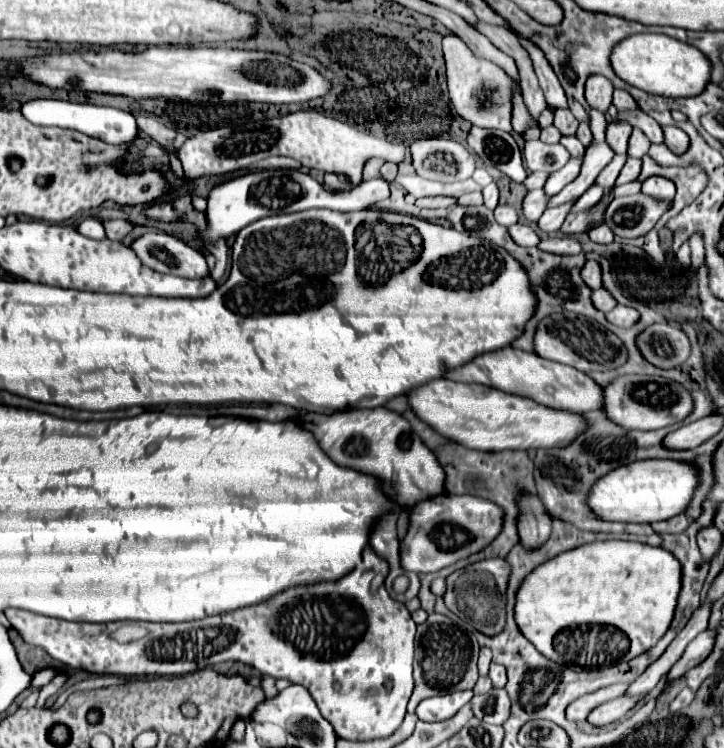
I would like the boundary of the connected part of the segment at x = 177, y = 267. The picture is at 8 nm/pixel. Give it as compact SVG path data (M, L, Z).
M150 231L138 237L130 247L146 267L158 273L178 275L186 279L204 277L208 273L206 259L200 251L164 231Z

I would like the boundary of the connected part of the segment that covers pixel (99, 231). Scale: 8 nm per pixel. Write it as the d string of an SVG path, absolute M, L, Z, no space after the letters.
M84 219L80 225L78 225L78 231L84 235L84 237L90 237L90 239L104 239L106 233L104 233L104 227L102 227L102 221L98 219Z

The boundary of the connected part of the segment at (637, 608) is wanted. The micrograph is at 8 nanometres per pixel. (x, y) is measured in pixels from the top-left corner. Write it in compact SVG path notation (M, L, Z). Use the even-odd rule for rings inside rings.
M594 541L576 547L572 551L560 553L558 557L546 561L546 565L540 565L530 577L526 577L526 581L518 591L518 601L514 609L516 623L528 637L528 641L534 643L534 647L542 655L552 657L554 661L560 661L560 653L556 651L554 645L554 637L560 631L592 623L612 625L622 629L630 639L626 659L634 659L644 651L648 651L650 647L654 647L668 631L678 605L680 589L682 589L682 563L670 551L636 541Z

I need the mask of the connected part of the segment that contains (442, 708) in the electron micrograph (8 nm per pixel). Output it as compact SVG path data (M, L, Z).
M458 691L458 693L448 693L442 697L430 697L418 705L416 715L422 721L444 721L456 715L460 707L464 707L472 697L474 697L472 691Z

